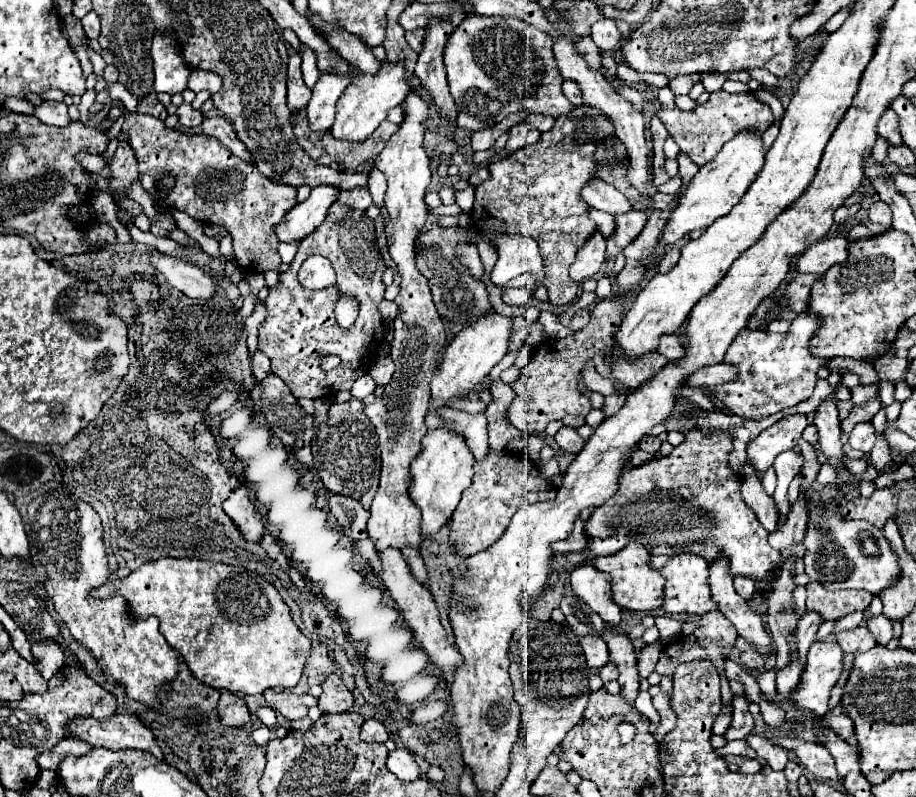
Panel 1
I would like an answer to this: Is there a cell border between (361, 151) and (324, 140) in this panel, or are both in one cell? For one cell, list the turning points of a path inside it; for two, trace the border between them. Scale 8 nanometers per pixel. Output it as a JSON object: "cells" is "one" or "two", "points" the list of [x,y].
{"cells":"one","points":[[343,147]]}

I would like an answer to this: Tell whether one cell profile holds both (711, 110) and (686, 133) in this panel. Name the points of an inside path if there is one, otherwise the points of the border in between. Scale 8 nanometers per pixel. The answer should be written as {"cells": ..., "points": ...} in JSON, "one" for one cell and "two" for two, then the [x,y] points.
{"cells":"one","points":[[700,127]]}

